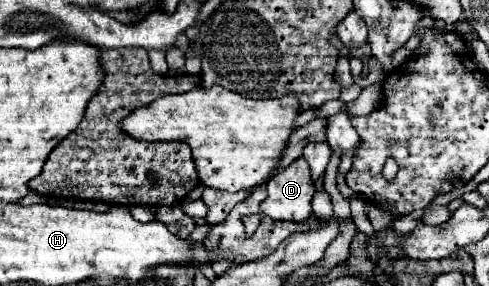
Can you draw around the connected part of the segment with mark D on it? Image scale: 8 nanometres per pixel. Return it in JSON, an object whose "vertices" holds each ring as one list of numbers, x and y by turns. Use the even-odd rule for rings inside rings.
{"vertices":[[298,158,288,168,276,172,266,182,266,192,268,198,262,204,266,216,292,222,306,220,312,214,312,196,316,192,308,162]]}

